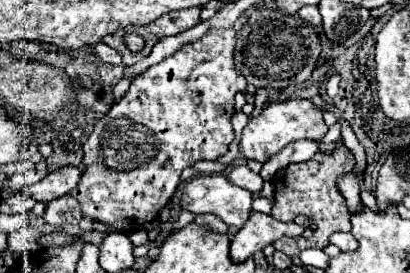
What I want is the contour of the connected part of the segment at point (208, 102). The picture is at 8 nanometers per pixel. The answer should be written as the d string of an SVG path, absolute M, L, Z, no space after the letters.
M235 29L211 31L203 39L183 45L171 57L151 65L133 79L123 99L95 123L93 133L83 145L83 177L79 187L71 191L81 205L83 217L111 225L123 233L143 229L159 217L163 207L167 207L179 187L179 175L185 167L201 159L213 161L229 151L235 137L231 125L231 117L235 115L233 97L237 93L237 71L233 63L235 43Z

